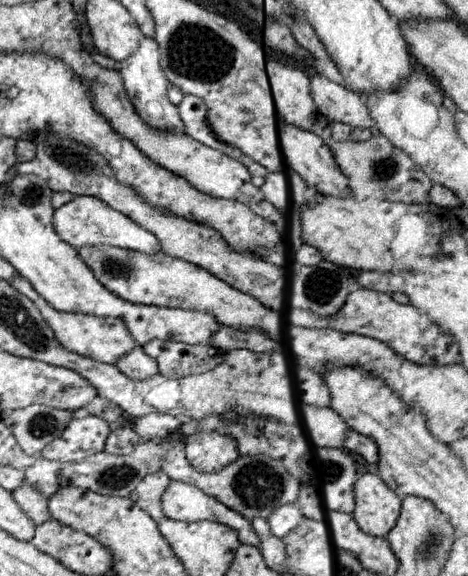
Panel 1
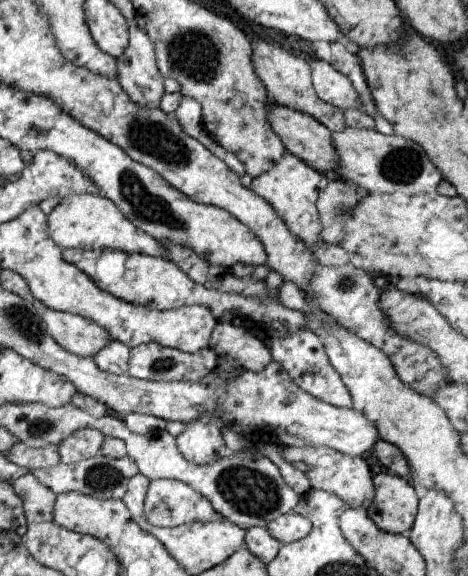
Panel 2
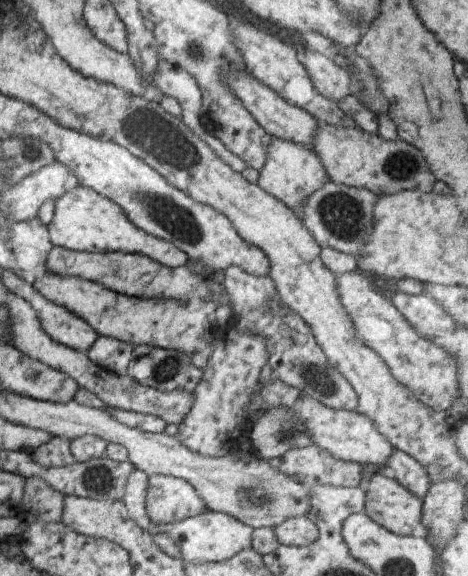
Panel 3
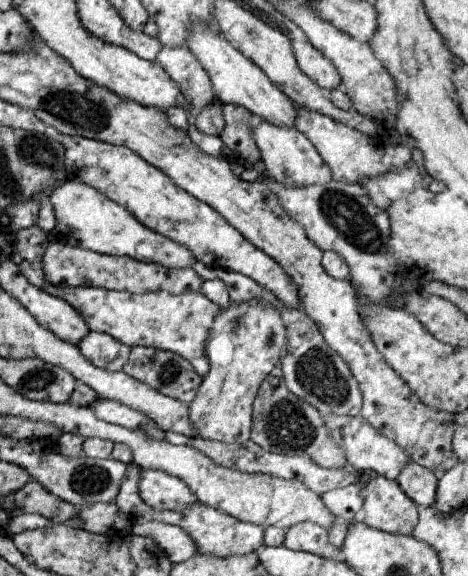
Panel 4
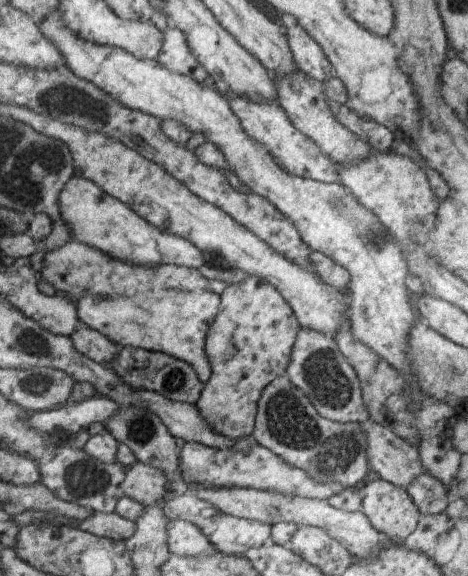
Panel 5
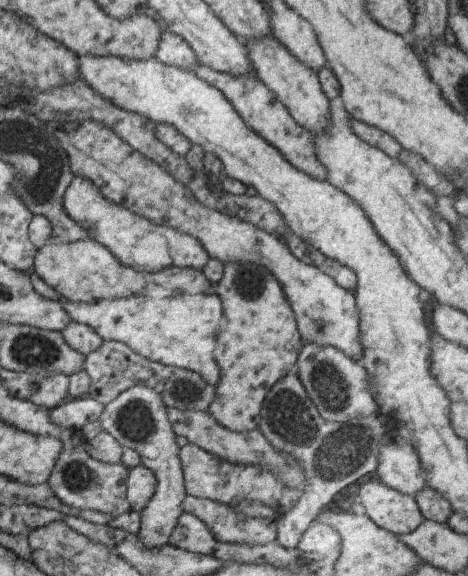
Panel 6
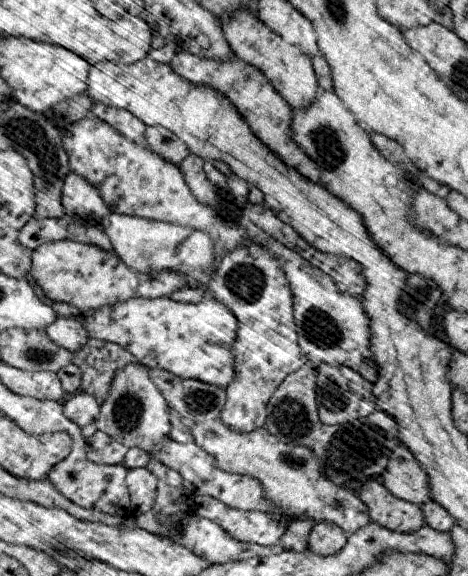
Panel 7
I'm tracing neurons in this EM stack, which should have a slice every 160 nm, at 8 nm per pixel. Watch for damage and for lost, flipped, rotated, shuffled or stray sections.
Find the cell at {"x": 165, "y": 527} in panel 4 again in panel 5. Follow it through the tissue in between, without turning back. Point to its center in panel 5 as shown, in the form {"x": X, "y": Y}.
{"x": 185, "y": 539}

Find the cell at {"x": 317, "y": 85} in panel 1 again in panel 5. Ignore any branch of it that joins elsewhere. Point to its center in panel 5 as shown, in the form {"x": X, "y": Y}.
{"x": 306, "y": 53}

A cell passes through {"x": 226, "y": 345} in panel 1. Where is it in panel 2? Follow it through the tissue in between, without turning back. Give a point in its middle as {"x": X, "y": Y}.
{"x": 228, "y": 341}

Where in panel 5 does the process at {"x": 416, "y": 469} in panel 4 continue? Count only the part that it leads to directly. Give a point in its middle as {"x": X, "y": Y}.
{"x": 431, "y": 498}

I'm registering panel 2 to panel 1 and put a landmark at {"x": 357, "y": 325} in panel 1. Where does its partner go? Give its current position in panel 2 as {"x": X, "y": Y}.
{"x": 373, "y": 322}

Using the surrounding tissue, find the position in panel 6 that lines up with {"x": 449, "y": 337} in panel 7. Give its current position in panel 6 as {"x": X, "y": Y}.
{"x": 449, "y": 337}

